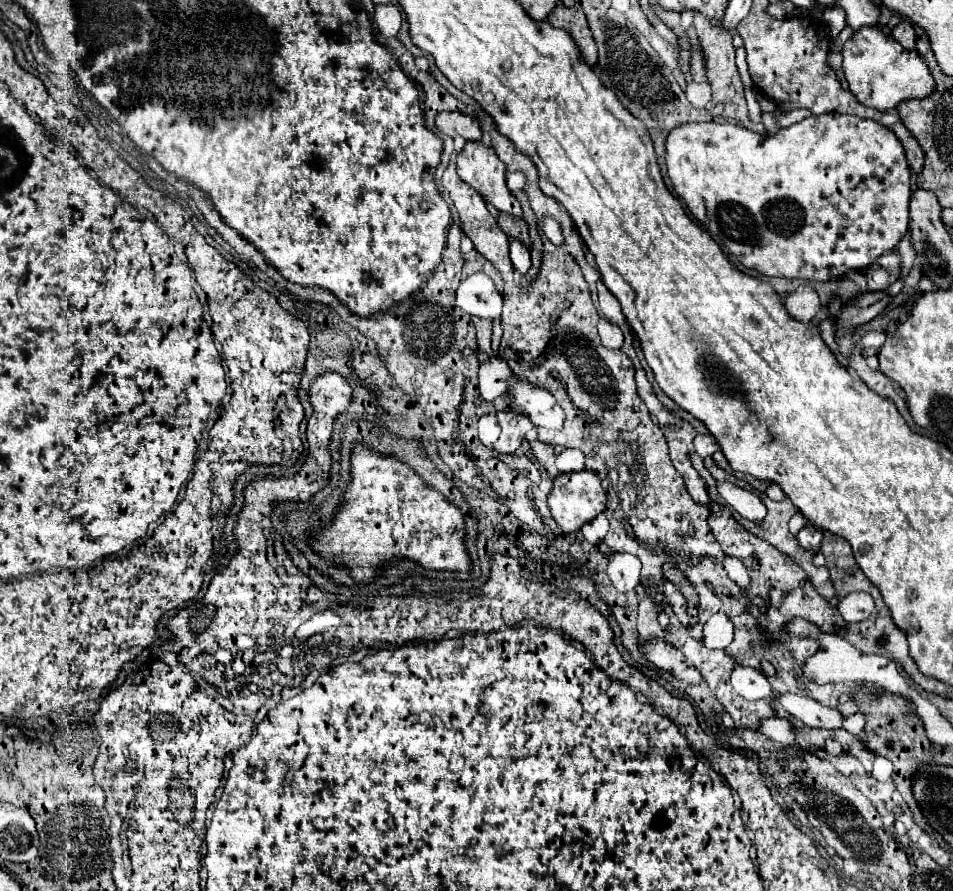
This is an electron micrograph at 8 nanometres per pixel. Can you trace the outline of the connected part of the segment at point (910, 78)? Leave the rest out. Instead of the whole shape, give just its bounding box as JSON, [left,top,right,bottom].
[844,26,934,110]

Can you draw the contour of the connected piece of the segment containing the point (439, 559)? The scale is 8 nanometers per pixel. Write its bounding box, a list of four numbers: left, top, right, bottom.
[312,446,470,582]

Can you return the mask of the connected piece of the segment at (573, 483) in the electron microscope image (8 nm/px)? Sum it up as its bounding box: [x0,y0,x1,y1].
[548,470,606,532]

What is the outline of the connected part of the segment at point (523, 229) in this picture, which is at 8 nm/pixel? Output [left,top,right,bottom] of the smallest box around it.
[498,214,532,250]

